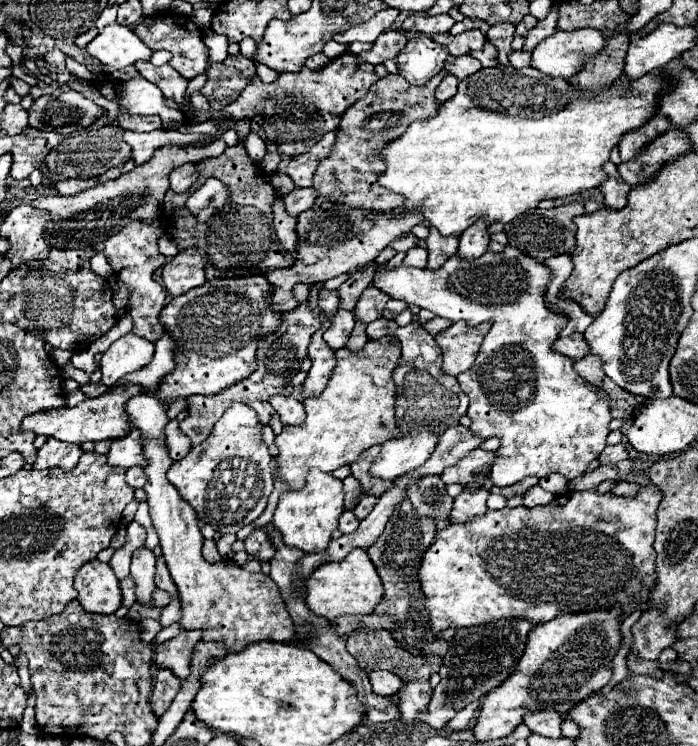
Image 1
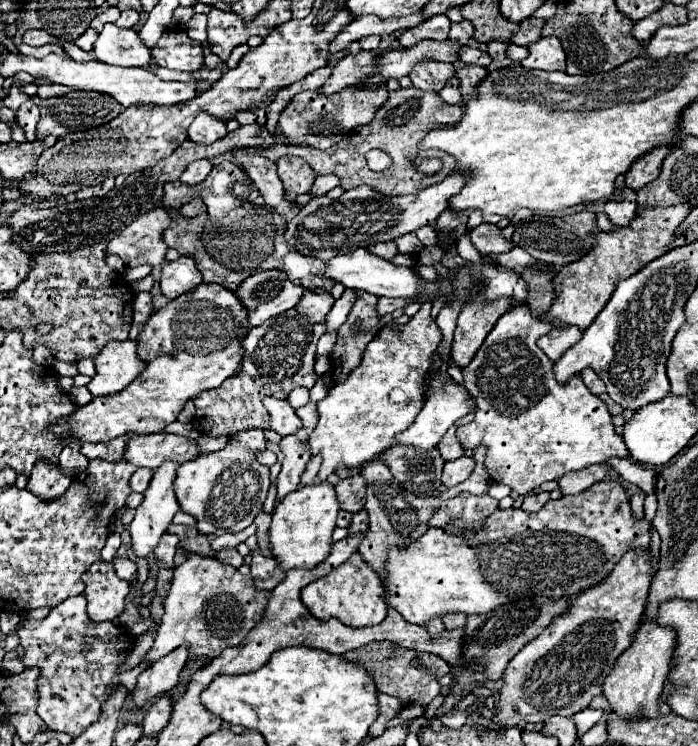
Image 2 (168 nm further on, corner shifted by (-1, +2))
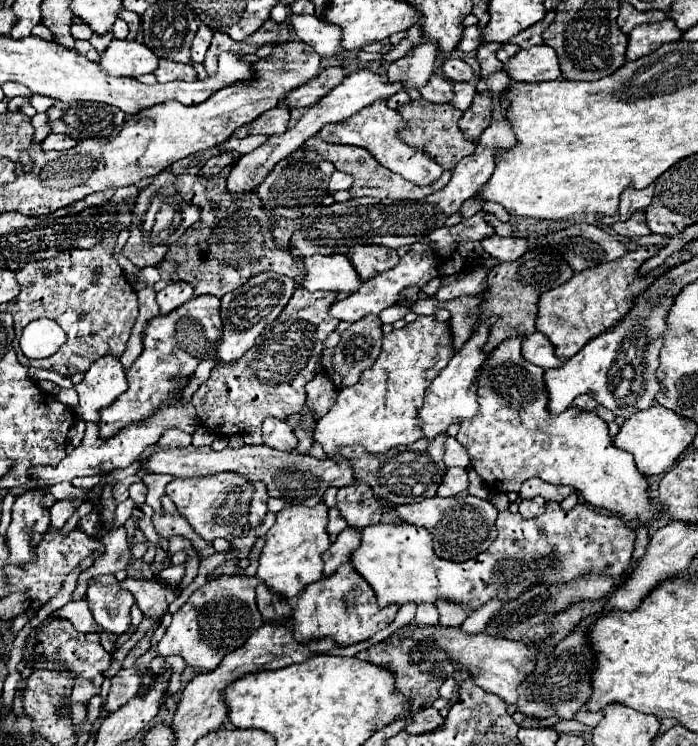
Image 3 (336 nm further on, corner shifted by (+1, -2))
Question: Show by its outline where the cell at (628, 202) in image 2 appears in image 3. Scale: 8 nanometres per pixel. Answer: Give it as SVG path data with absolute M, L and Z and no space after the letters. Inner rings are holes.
M635 212L627 222L613 224L613 230L619 232L619 236L625 236L625 238L637 238L637 236L651 234L649 226L645 224L645 214L643 212Z

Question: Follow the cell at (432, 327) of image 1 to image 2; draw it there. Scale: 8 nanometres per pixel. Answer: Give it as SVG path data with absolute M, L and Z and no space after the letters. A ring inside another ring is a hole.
M431 302L423 303L421 310L401 330L391 330L391 328L381 330L373 338L373 342L369 342L361 364L349 374L349 378L341 384L335 384L327 392L327 396L321 402L317 402L319 422L313 430L313 434L307 438L305 446L309 448L311 456L319 454L323 458L321 470L317 474L317 478L321 482L327 480L327 476L333 470L337 470L339 466L353 468L353 466L361 466L361 464L373 460L377 454L381 454L383 450L387 450L393 444L395 434L407 430L413 424L415 414L421 410L421 406L425 402L425 390L421 388L423 378L429 370L431 356L441 342L441 328L431 318L431 308Z

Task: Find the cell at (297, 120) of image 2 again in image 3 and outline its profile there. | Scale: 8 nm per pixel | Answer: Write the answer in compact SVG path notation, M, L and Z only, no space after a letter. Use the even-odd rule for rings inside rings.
M379 100L379 102L373 102L371 106L359 110L359 114L353 114L345 122L327 124L317 134L317 138L325 140L325 142L333 142L333 144L349 144L349 146L365 148L367 152L371 152L371 156L377 162L381 162L381 166L389 168L391 172L401 174L405 180L411 180L419 186L429 186L441 176L443 168L435 160L431 160L423 150L421 152L413 150L407 142L403 142L399 138L399 130L403 130L403 126L405 126L405 122L403 122L401 114L387 108L387 100Z

